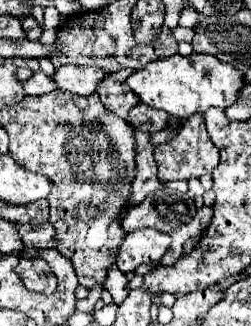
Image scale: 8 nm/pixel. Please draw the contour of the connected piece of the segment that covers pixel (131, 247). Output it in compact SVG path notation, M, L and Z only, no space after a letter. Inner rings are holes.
M153 228L129 232L121 242L121 250L117 250L117 268L121 272L131 272L145 262L159 260L167 252L169 244L169 234L161 234Z

